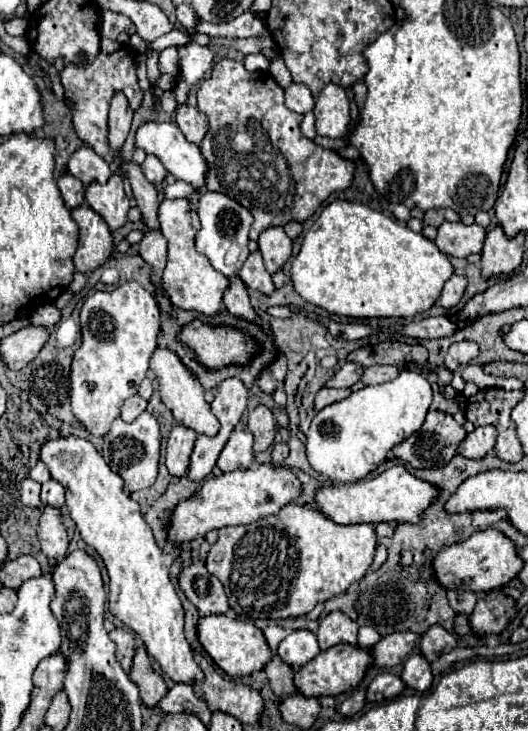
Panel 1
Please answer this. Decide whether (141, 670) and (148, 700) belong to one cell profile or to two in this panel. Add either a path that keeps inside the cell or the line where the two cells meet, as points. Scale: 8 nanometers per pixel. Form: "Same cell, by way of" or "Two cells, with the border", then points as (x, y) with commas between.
Same cell, by way of (151, 685)

